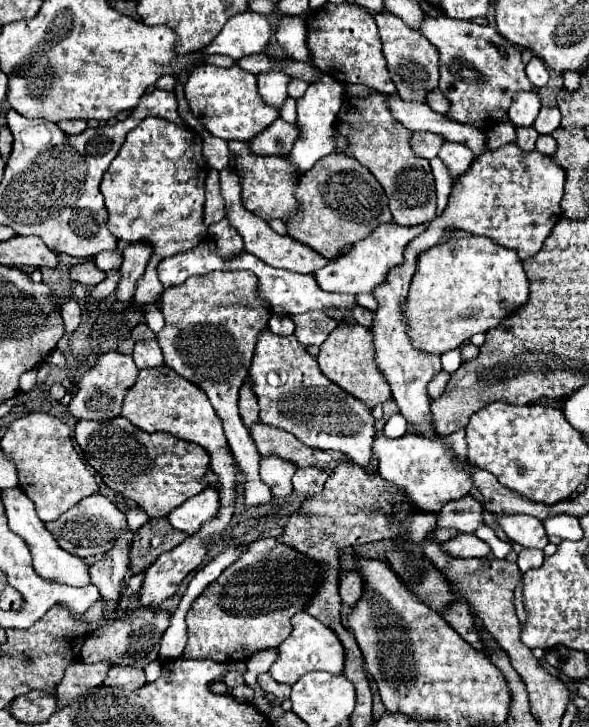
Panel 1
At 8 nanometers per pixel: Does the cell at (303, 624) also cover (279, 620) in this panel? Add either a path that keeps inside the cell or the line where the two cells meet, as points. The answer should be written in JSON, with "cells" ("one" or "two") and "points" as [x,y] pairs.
{"cells":"two","points":[[277,648],[291,634],[291,617],[304,610]]}

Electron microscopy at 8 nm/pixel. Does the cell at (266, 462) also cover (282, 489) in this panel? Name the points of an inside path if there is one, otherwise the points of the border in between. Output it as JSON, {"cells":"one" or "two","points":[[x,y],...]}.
{"cells":"one","points":[[283,488]]}

